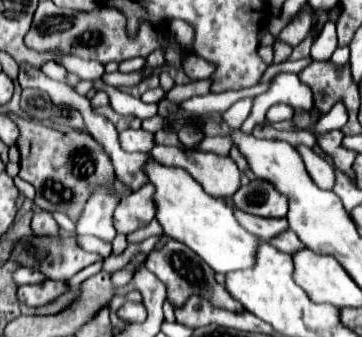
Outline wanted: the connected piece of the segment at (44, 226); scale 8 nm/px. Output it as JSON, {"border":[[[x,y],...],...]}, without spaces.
{"border":[[[38,212],[32,218],[32,234],[34,236],[52,236],[52,238],[58,238],[60,236],[60,228],[58,228],[56,220],[52,218],[52,214]]]}

